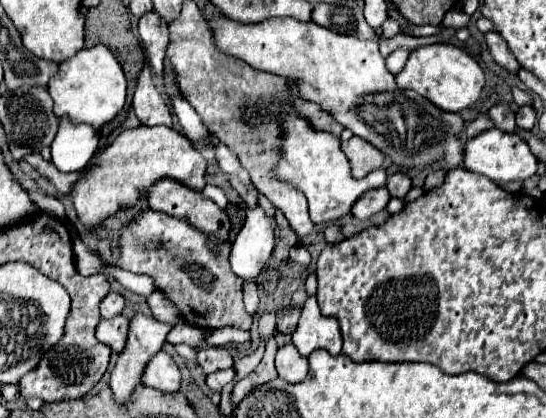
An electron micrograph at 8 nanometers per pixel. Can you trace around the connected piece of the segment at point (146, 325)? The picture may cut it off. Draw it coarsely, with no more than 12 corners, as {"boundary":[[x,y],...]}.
{"boundary":[[136,314],[110,388],[118,402],[142,382],[172,324]]}

